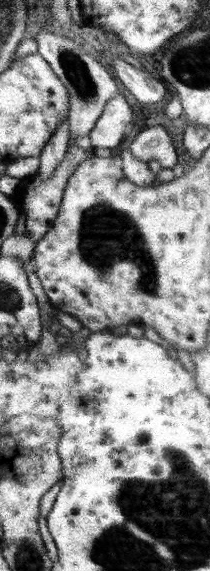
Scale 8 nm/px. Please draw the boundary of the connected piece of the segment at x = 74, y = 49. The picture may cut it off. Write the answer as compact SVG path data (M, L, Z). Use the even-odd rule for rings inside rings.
M40 30L35 37L38 53L48 62L69 94L68 126L70 128L69 147L73 146L76 137L87 136L96 125L98 117L103 114L107 100L118 94L118 86L112 71L106 70L95 57L89 54L84 45L77 44L73 39L53 34L50 30Z

